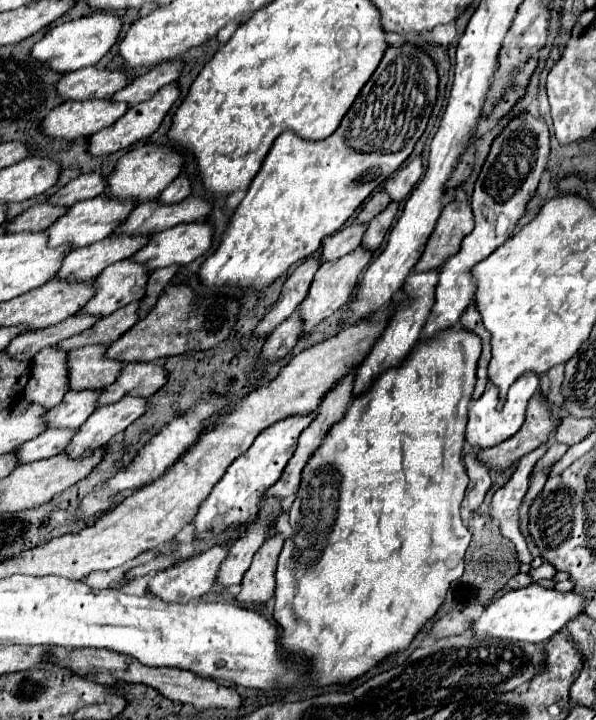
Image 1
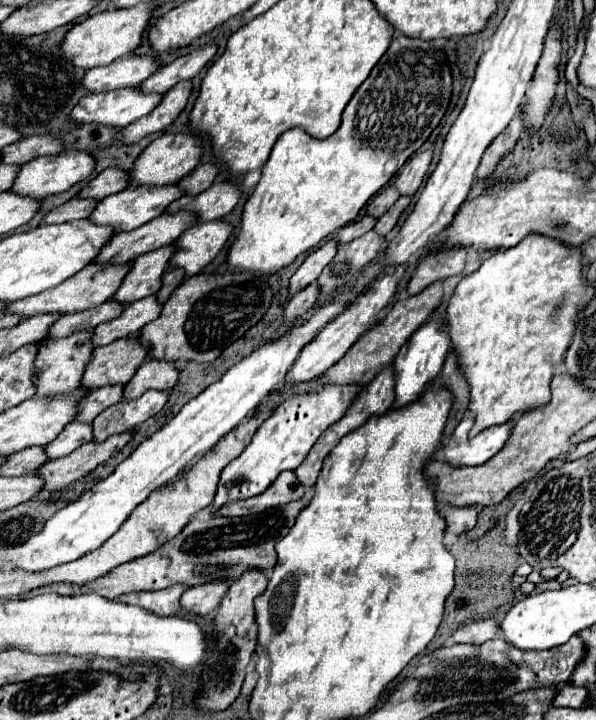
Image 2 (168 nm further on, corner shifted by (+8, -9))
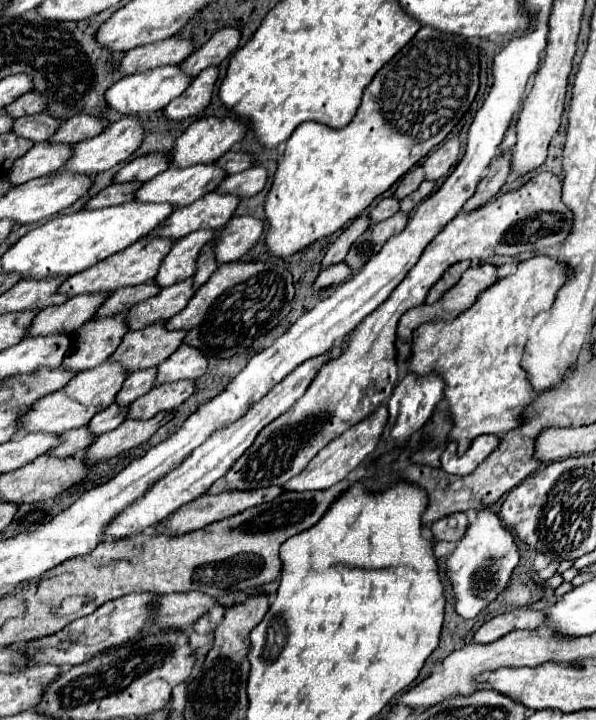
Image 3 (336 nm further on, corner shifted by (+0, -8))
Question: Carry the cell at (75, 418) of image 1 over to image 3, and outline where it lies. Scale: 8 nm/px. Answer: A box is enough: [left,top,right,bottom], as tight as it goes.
[116,369,156,405]

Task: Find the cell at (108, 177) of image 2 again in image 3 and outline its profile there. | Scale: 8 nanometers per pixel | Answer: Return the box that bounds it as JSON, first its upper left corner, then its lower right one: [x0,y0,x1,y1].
[114,153,168,183]

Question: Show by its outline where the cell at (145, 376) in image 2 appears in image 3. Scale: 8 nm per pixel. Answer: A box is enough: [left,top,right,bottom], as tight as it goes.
[154,345,206,387]

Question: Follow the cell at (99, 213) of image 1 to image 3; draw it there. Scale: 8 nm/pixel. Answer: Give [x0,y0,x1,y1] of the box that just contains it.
[134,163,224,209]

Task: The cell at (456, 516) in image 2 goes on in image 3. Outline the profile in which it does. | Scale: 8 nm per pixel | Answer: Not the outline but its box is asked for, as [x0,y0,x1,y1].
[430,513,468,541]

